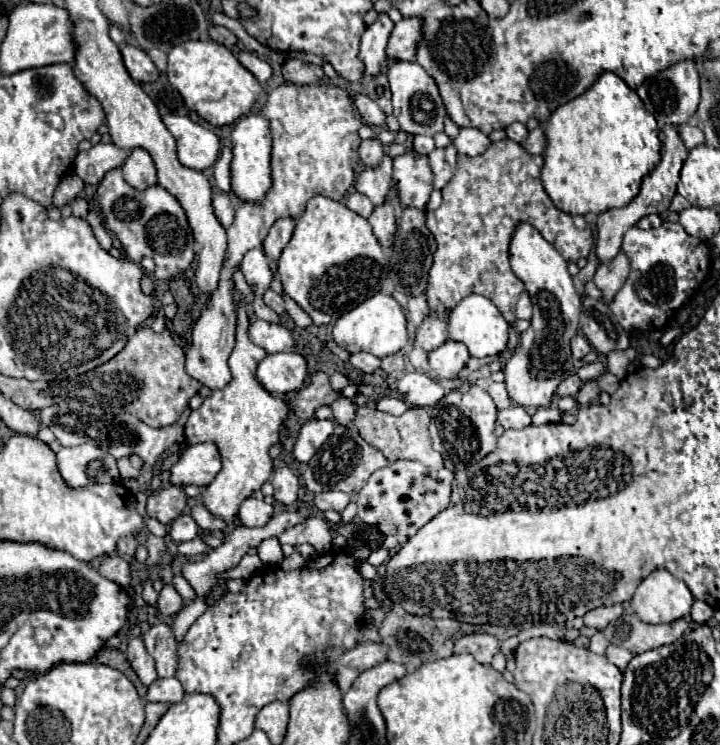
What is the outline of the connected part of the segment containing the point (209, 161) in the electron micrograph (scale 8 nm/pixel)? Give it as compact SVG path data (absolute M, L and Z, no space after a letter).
M166 114L162 122L176 138L176 152L182 166L192 170L206 170L218 160L220 140L214 132L178 114Z

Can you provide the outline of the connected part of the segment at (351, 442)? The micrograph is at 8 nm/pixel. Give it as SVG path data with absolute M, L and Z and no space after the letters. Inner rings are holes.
M340 424L334 428L334 432L328 436L326 444L316 452L314 460L310 460L310 464L306 464L302 468L302 480L308 492L328 492L328 490L342 490L342 492L358 492L368 478L384 468L388 464L388 460L384 458L384 454L370 446L356 428L342 428Z

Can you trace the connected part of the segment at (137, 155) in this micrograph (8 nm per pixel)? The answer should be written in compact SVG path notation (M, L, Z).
M142 148L132 150L132 154L128 156L128 160L122 166L122 172L124 172L124 180L136 190L146 190L156 184L154 162L152 162L150 154Z

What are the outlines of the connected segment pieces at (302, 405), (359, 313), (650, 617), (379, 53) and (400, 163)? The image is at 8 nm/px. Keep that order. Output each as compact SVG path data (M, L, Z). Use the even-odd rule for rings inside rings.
M314 372L310 374L310 380L292 396L290 408L298 418L310 420L320 406L330 406L338 398L340 392L332 388L328 376L324 372Z
M374 294L372 298L368 298L366 302L362 302L360 306L356 306L354 310L346 312L344 316L340 316L334 324L332 330L332 338L338 346L344 346L350 354L354 352L370 352L378 358L396 354L398 350L402 350L406 346L406 316L402 312L402 306L386 294Z
M654 570L634 592L632 610L646 624L674 622L690 616L694 596L688 586L668 570Z
M380 14L378 20L362 34L358 58L364 64L364 74L376 76L382 72L386 64L386 44L392 34L392 28L394 22L388 18L388 14Z
M406 152L398 158L394 158L394 182L398 190L398 198L402 206L416 206L424 208L430 192L434 190L432 186L432 170L428 164L428 158L422 154Z

